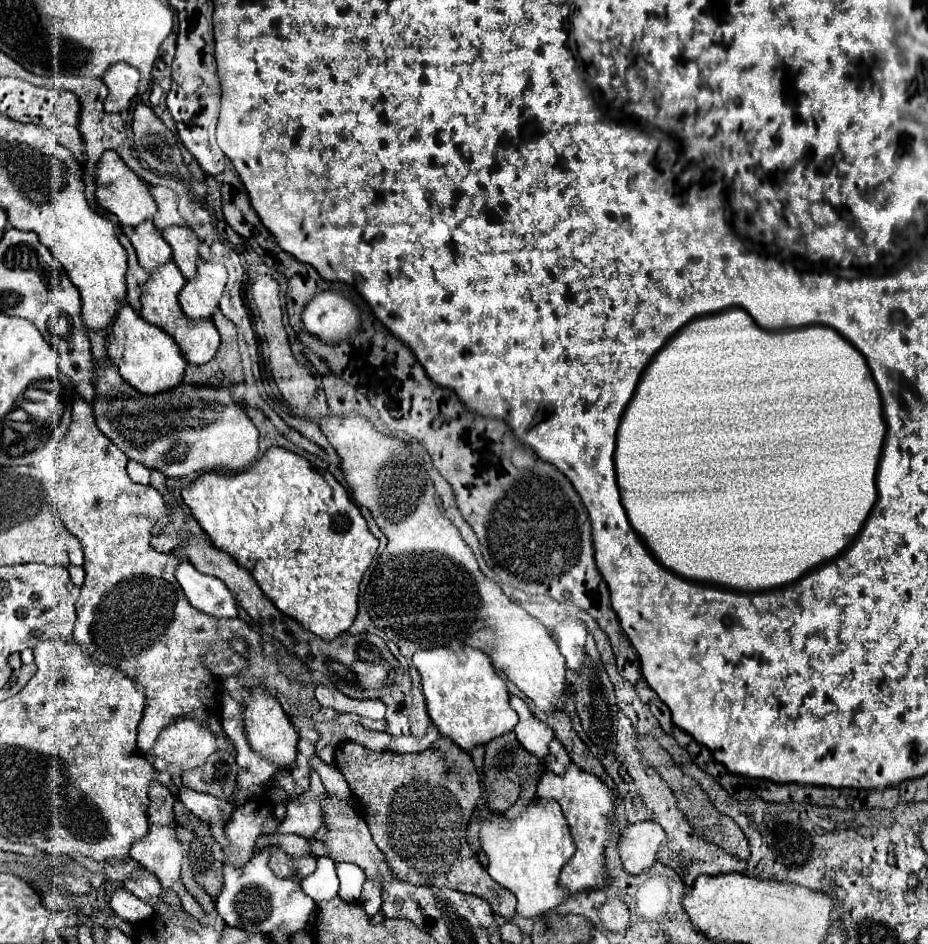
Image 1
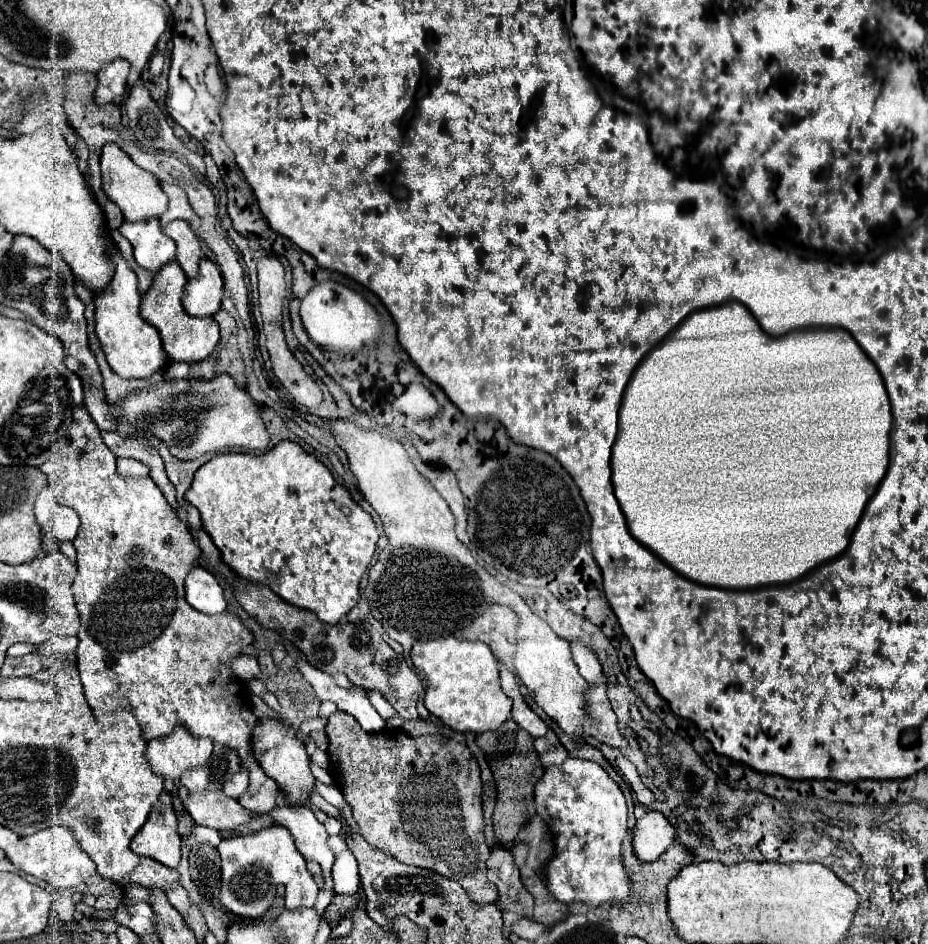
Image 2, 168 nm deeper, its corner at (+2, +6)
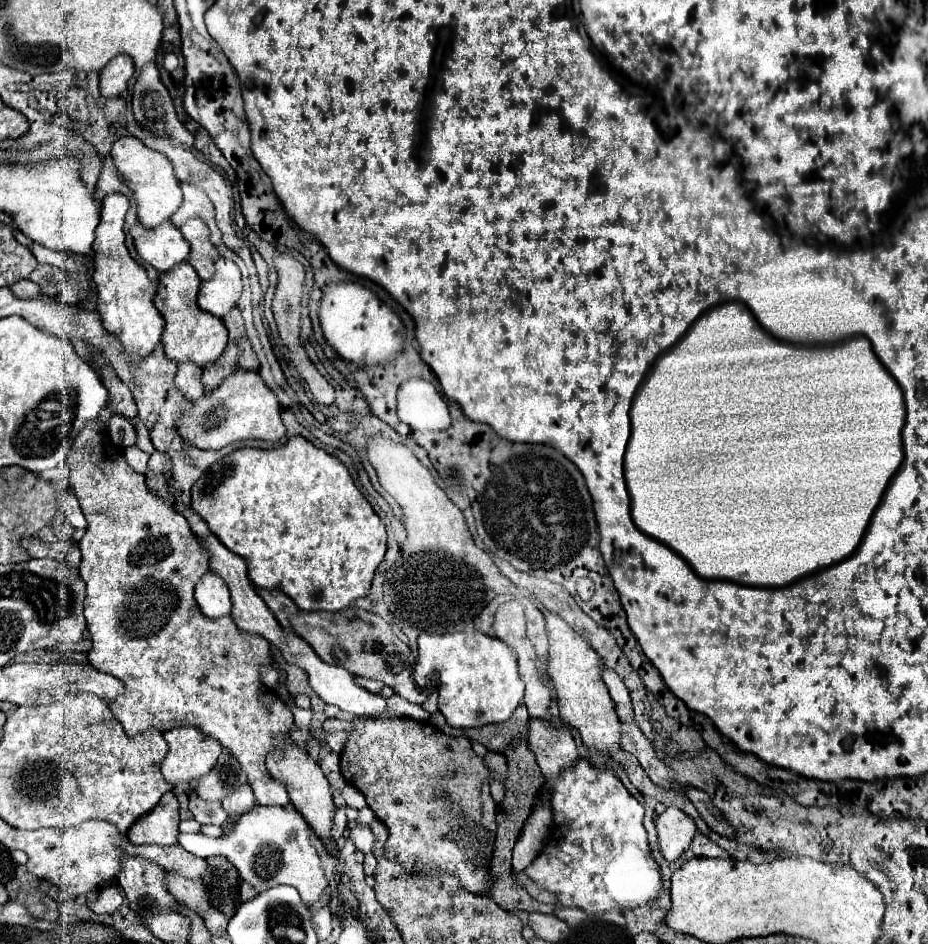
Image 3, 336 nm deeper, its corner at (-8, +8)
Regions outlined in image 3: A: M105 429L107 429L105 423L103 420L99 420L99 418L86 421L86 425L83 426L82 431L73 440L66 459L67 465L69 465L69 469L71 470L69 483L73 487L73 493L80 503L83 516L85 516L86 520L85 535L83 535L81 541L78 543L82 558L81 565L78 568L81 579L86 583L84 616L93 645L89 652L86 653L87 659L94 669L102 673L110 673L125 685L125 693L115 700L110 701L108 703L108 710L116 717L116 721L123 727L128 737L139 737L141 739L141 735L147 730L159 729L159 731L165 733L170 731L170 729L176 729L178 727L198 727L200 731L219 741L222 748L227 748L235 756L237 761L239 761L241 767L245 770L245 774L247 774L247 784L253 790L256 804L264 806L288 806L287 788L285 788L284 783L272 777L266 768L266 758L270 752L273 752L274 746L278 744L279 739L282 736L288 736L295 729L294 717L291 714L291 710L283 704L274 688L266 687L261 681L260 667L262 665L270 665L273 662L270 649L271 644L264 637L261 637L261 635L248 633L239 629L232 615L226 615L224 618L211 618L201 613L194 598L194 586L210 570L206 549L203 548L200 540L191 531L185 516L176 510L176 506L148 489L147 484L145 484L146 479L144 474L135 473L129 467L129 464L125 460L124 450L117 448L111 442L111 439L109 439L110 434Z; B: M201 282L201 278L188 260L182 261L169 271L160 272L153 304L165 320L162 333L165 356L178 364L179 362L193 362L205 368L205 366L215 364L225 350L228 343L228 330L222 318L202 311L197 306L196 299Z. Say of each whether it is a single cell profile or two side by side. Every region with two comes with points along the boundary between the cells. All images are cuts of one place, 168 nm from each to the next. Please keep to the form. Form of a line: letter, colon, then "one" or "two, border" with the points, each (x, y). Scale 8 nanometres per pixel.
A: one
B: one

